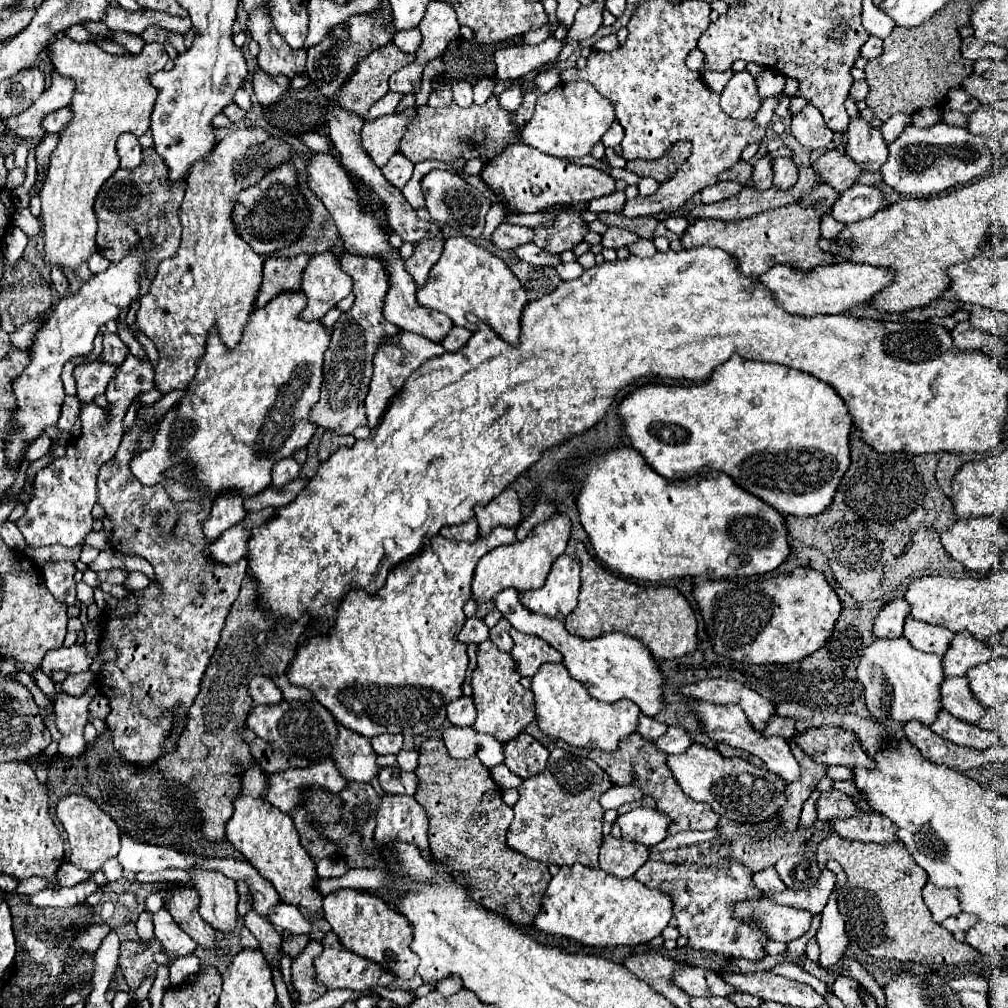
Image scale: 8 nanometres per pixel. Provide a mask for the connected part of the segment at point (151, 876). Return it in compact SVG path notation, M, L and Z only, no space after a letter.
M167 869L157 873L137 873L135 877L142 884L168 881L177 881L185 885L191 885L192 883L190 874L181 869Z

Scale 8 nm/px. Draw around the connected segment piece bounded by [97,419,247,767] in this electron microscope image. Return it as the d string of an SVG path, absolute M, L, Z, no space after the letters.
M137 419L133 425L133 431L123 435L121 447L115 453L115 457L101 467L99 481L97 481L99 503L105 507L105 513L113 521L111 549L125 553L125 555L145 557L153 565L155 577L161 583L161 587L157 589L155 583L151 583L147 589L135 591L129 599L121 599L117 609L103 613L105 637L99 641L99 649L105 651L107 647L115 647L119 651L119 657L111 663L105 663L105 667L101 669L97 677L97 683L99 683L101 693L109 699L111 713L105 719L105 725L113 733L115 749L125 757L127 763L149 767L161 757L161 743L171 735L175 711L179 711L181 707L187 713L193 699L199 693L201 677L207 669L211 655L217 649L227 613L233 601L237 599L241 583L247 575L247 559L241 559L235 565L219 565L203 557L207 543L201 531L201 521L211 511L209 499L203 499L201 502L175 503L169 499L163 487L159 485L145 487L135 479L135 475L131 475L129 463L135 453L145 451L145 447L151 447L153 435L157 431L157 423L147 429L141 429L141 427L143 423Z

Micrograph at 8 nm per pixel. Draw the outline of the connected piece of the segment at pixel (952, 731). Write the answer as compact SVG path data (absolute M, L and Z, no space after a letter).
M947 711L939 713L937 721L931 725L931 731L959 747L969 747L969 749L977 749L977 751L999 745L999 737L993 731L979 729L977 725L959 721Z

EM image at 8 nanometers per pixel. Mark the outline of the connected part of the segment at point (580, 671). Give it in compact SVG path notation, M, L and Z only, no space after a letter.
M511 589L501 591L495 597L495 607L503 613L503 617L517 631L537 635L537 637L545 639L551 647L555 647L563 655L563 663L569 669L571 677L579 679L595 699L607 701L607 703L615 703L619 699L629 699L629 701L637 703L641 713L645 713L647 717L655 717L659 713L659 709L663 707L665 677L659 673L659 665L655 663L653 655L639 639L627 637L623 633L607 633L607 635L601 635L595 639L583 639L583 637L571 635L569 631L565 631L563 621L543 617L543 615L537 615L537 613L531 613L529 609L525 609L519 601L519 593L511 591Z

